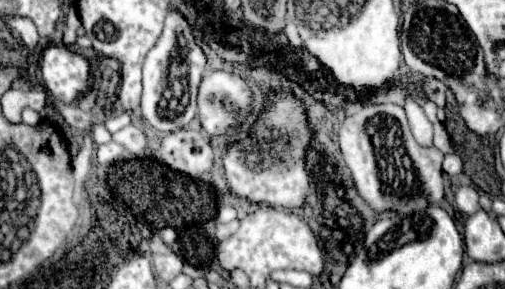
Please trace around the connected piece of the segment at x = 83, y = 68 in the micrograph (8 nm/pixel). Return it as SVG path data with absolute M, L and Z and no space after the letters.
M50 43L42 51L40 71L44 85L66 103L72 103L90 91L92 87L90 69L92 61L86 59L86 55L72 51L68 45Z

